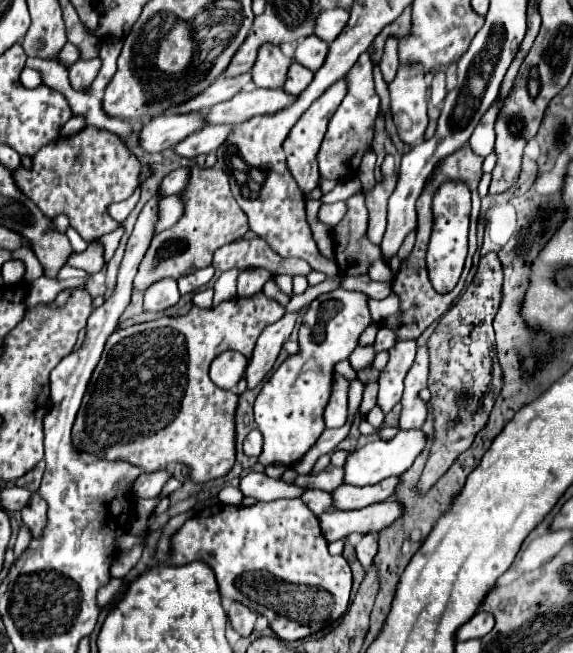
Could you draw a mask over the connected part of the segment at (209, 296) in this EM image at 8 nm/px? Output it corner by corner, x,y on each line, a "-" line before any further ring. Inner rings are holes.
203,289
203,291
195,293
193,303
195,303
197,307
201,307
201,309
209,309
211,303
213,303
213,293
211,293
211,289

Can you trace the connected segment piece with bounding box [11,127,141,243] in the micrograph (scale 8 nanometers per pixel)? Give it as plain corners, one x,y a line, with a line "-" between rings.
85,127
75,137
59,137
51,145
45,145
33,157
31,167
21,165
19,169
11,171
11,175
13,175
19,191
25,193
25,197
29,197
31,201
35,201
35,205
43,211
45,217
67,215
71,227
89,243
119,227
119,223
109,215
107,207
113,203
125,201
127,197
133,195
135,187
139,185
137,183
139,169
141,169
139,159
133,155
133,151
125,145
125,141
119,135
115,135
107,129
99,129
99,127

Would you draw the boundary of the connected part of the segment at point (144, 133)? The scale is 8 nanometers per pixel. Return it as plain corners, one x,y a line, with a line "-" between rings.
163,113
153,117
141,129
141,145
149,153
163,151
167,147
175,147
183,137
207,127
203,121
203,113

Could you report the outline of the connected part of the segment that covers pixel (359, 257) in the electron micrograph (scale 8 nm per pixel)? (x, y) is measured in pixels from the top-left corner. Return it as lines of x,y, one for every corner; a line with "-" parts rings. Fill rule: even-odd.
363,193
347,199
347,215
335,227
337,263
345,275
367,275
373,261
381,259
381,247
367,237
367,207

